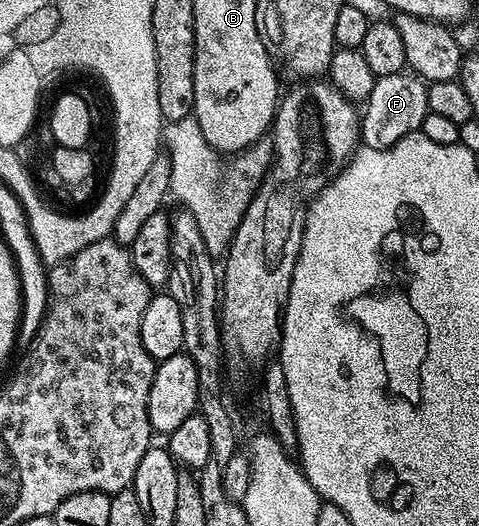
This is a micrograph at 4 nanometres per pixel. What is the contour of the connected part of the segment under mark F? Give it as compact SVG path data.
M402 72L378 77L373 91L367 97L360 118L360 140L371 150L387 150L395 146L405 135L418 132L428 107L428 84L416 74Z

